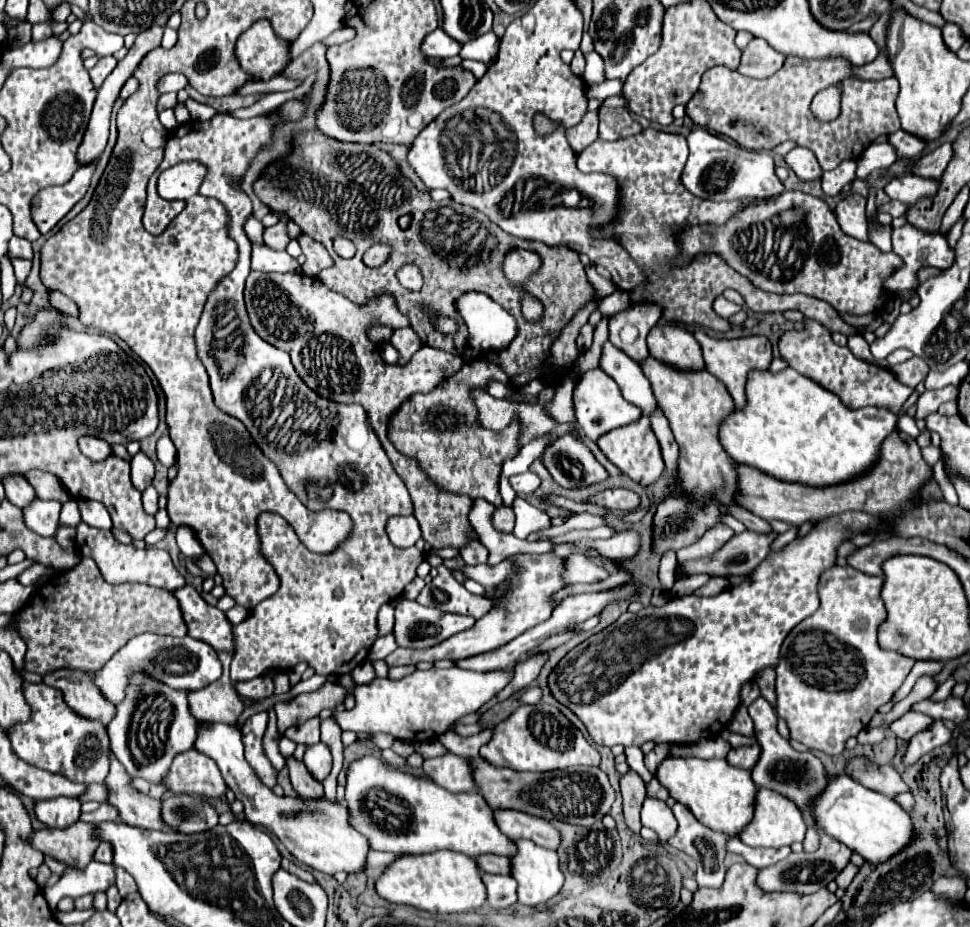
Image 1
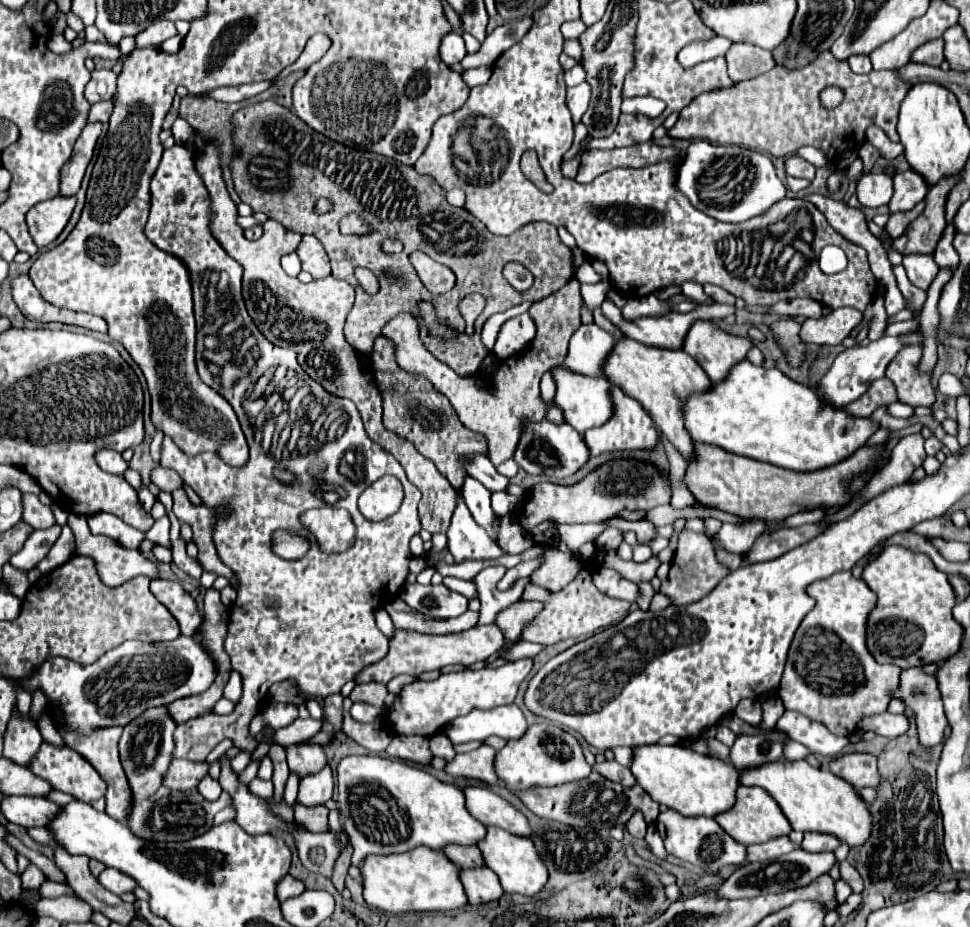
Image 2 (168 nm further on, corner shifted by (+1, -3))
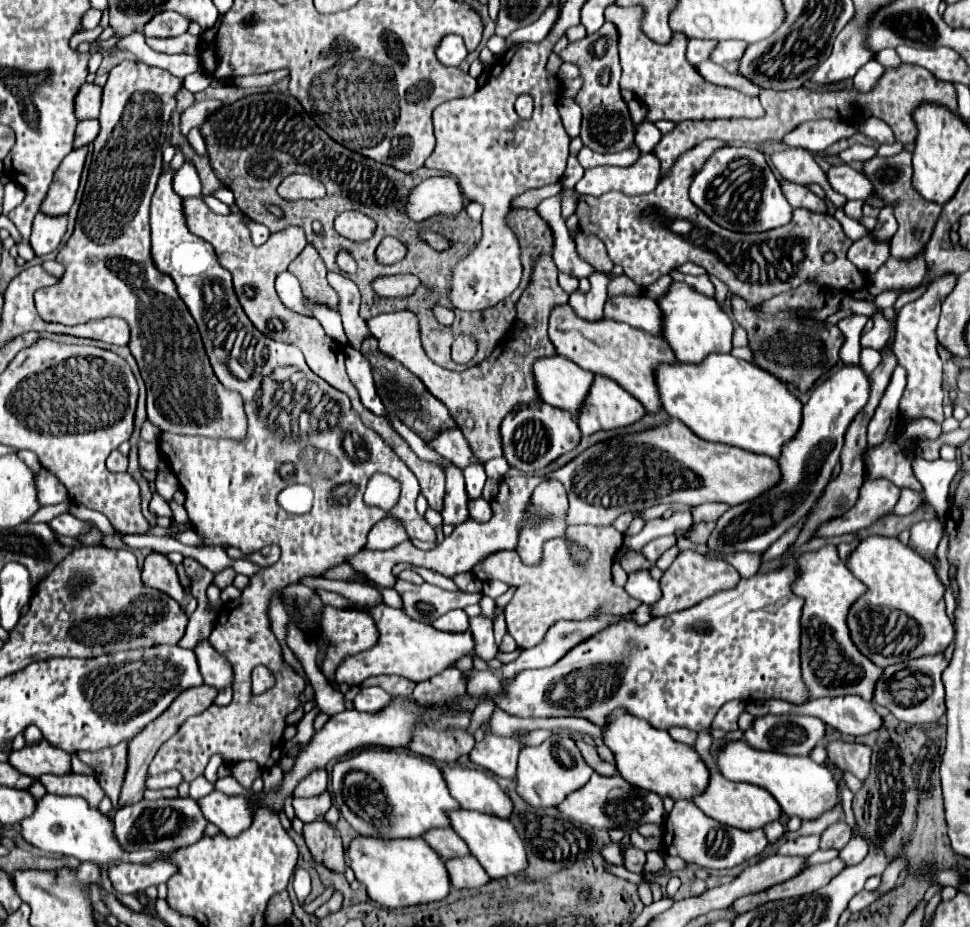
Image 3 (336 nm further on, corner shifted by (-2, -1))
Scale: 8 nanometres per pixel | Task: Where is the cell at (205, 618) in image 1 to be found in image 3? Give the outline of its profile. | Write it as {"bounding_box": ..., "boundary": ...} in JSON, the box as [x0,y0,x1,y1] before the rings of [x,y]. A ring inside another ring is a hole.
{"bounding_box":[142,552,184,608],"boundary":[[[152,552],[146,556],[144,568],[142,568],[142,582],[146,586],[152,586],[152,588],[166,592],[176,602],[180,602],[184,608],[184,590],[178,582],[176,566],[170,562],[170,558],[166,554]]]}

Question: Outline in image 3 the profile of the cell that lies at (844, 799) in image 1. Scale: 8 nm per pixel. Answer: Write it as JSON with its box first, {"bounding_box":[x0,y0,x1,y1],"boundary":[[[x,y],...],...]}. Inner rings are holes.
{"bounding_box":[716,738,838,820],"boundary":[[[740,738],[726,740],[716,754],[716,762],[724,778],[766,788],[788,816],[800,816],[802,820],[818,818],[822,812],[834,808],[834,804],[838,802],[838,788],[830,770],[826,770],[826,766],[822,764],[816,764],[810,756],[792,758],[786,754],[754,750]]]}

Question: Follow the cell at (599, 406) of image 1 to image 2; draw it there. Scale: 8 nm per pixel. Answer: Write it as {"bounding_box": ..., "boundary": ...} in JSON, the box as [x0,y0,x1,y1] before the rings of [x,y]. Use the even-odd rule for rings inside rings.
{"bounding_box":[553,370,613,434],"boundary":[[[557,370],[553,376],[557,382],[555,402],[561,406],[567,424],[571,424],[577,432],[585,434],[589,428],[599,428],[601,424],[607,424],[613,418],[613,398],[609,380],[583,376],[569,370]]]}

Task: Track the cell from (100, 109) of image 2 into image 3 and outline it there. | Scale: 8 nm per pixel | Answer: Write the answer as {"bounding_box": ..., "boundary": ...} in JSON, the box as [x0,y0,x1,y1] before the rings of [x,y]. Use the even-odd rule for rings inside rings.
{"bounding_box":[74,120,100,150],"boundary":[[[86,120],[86,122],[78,122],[76,126],[76,138],[74,138],[74,150],[78,150],[80,146],[88,146],[94,142],[94,138],[98,136],[100,124],[98,120]]]}

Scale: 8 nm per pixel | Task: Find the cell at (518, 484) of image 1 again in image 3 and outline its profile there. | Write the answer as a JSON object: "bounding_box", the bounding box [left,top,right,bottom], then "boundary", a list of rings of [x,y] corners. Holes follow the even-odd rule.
{"bounding_box":[426,430,478,468],"boundary":[[[442,430],[432,440],[426,442],[430,448],[434,448],[442,458],[448,458],[458,468],[466,468],[470,464],[478,464],[474,454],[468,448],[466,438],[460,430]]]}

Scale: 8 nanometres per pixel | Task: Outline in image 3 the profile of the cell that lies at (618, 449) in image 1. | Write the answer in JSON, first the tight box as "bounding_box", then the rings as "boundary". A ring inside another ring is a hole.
{"bounding_box":[578,374,644,436],"boundary":[[[596,374],[588,402],[580,410],[578,426],[584,436],[598,430],[612,430],[634,424],[644,416],[644,406],[614,380]]]}

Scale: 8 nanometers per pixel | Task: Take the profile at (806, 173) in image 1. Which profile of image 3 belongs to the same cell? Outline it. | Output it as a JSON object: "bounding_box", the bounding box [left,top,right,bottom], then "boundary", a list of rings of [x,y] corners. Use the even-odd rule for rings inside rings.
{"bounding_box":[770,148,846,208],"boundary":[[[786,148],[786,150],[774,152],[770,160],[782,178],[788,178],[790,182],[796,182],[796,184],[820,184],[834,208],[840,208],[846,204],[846,198],[840,194],[834,194],[834,190],[828,186],[824,170],[816,164],[814,156],[808,150]]]}

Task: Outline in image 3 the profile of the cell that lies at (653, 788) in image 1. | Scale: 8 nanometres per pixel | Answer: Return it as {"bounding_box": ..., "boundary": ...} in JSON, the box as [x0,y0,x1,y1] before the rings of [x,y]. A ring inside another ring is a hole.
{"bounding_box":[558,772,666,832],"boundary":[[[596,772],[592,774],[586,786],[572,792],[562,804],[558,804],[558,810],[562,810],[568,818],[582,822],[582,824],[590,824],[594,828],[606,828],[606,830],[620,828],[624,832],[632,832],[640,824],[648,824],[648,822],[660,824],[666,818],[666,810],[658,794],[648,792],[644,788],[630,786],[620,774],[602,776]]]}

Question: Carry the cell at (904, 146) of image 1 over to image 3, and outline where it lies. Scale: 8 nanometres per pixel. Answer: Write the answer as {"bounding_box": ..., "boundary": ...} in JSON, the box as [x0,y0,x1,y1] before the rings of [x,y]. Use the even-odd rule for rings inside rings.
{"bounding_box":[860,118,894,142],"boundary":[[[870,118],[860,126],[860,132],[864,132],[866,136],[878,140],[878,142],[894,142],[894,134],[890,130],[890,126],[886,122],[882,122],[880,118]]]}

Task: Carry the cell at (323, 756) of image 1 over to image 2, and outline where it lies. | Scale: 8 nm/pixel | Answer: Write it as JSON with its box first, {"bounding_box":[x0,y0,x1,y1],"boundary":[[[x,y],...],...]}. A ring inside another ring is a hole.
{"bounding_box":[297,764,337,810],"boundary":[[[327,764],[325,768],[321,768],[321,772],[317,772],[317,776],[301,778],[297,800],[305,806],[325,804],[329,810],[333,810],[337,808],[337,803],[333,799],[329,800],[333,796],[333,788],[335,788],[333,772],[331,772],[331,766]]]}

